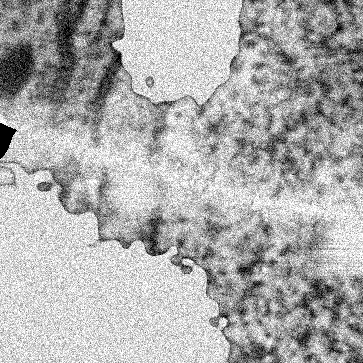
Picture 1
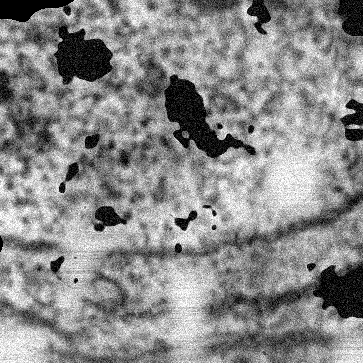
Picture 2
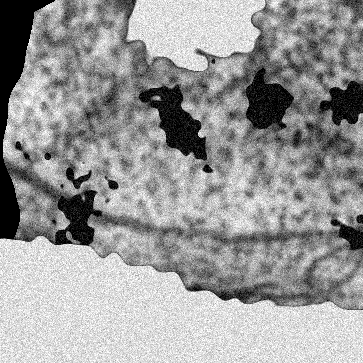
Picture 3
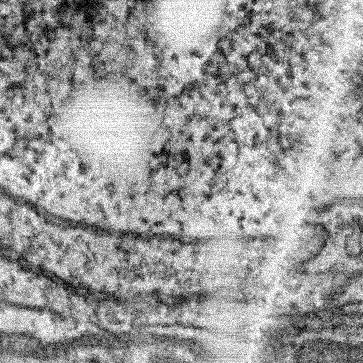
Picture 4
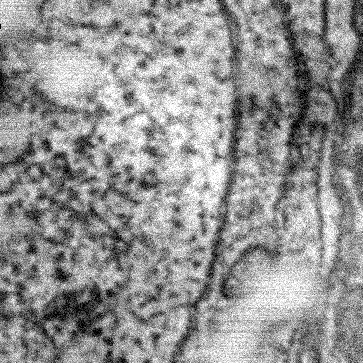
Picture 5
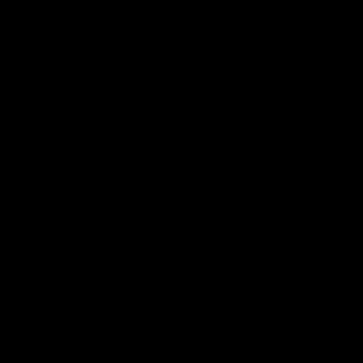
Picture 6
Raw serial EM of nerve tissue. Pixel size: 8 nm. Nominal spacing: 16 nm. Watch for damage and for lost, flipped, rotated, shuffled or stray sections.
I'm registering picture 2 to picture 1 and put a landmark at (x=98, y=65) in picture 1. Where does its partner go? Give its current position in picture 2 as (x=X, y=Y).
(x=310, y=304)

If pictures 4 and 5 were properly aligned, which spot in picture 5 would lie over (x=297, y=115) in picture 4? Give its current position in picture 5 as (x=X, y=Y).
(x=92, y=253)

